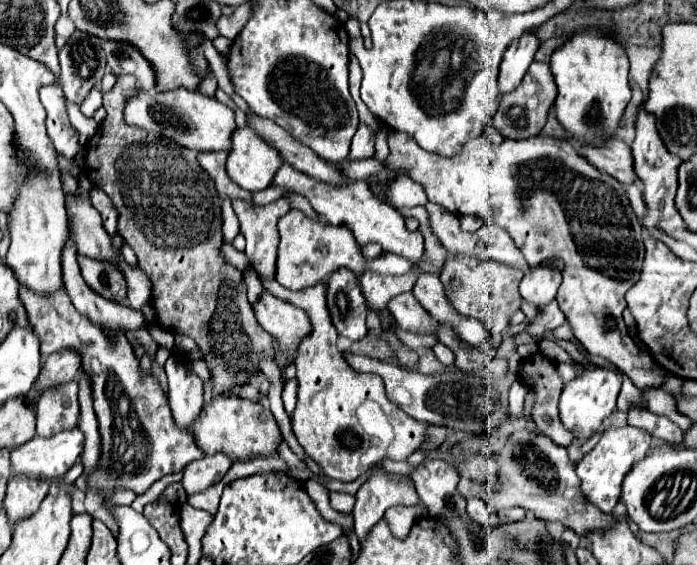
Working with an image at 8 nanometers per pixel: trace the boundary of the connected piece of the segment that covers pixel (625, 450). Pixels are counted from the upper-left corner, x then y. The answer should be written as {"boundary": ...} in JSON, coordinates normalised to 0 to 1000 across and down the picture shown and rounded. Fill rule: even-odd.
{"boundary":[[[907,752],[869,756],[858,788],[844,805],[838,805],[838,812],[826,823],[826,837],[835,851],[835,869],[838,869],[841,883],[846,890],[852,890],[861,904],[878,908],[881,894],[890,883],[890,862],[892,862],[895,841],[904,834],[910,816],[921,812],[930,802],[933,788],[935,788],[935,773],[924,759],[907,756]]]}

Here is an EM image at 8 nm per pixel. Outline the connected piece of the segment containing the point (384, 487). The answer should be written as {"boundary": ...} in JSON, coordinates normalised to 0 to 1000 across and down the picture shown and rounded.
{"boundary":[[[557,841],[531,844],[511,873],[508,940],[519,961],[534,933],[548,919],[551,904],[565,894],[603,894],[603,880],[588,848],[562,848]]]}

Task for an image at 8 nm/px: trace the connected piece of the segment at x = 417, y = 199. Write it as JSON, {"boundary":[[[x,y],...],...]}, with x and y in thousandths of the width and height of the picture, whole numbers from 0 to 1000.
{"boundary":[[[582,313],[560,324],[560,331],[554,331],[554,349],[557,359],[565,366],[600,366],[600,363],[611,363],[614,356],[611,342],[605,338],[605,327]]]}

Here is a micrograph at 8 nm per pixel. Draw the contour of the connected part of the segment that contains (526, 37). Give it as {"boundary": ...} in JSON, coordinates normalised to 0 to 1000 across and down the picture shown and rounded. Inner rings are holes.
{"boundary":[[[752,58],[749,65],[737,69],[729,80],[717,115],[717,136],[714,136],[717,168],[743,154],[743,147],[749,143],[749,133],[758,126],[760,112],[766,108],[766,94],[772,90],[772,83],[775,83],[775,69],[766,58]]]}

